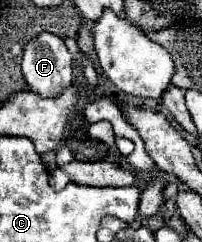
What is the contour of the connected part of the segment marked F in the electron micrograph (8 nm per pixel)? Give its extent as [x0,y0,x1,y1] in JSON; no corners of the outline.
[22,33,72,97]

